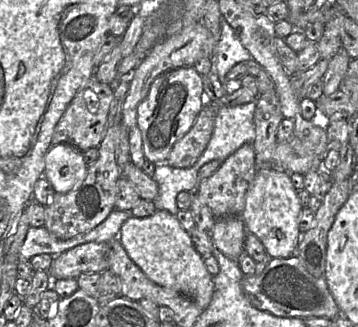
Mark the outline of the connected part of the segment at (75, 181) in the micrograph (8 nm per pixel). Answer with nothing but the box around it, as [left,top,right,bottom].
[44,144,88,194]

